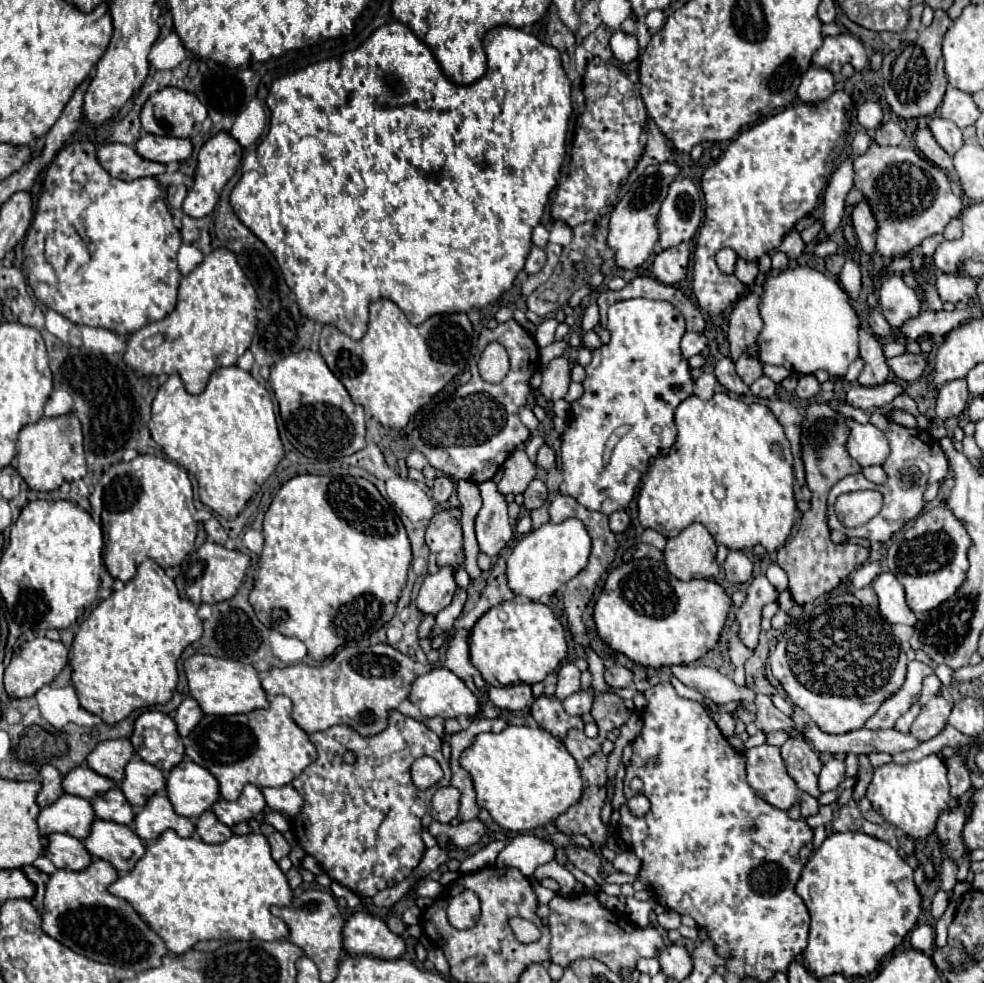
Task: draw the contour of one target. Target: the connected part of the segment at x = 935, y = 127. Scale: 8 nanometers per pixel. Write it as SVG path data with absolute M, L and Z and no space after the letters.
M932 117L930 119L930 131L932 135L936 137L936 141L940 143L940 147L948 153L948 155L954 155L962 145L964 145L964 139L962 139L962 131L950 123L948 119L942 119L942 117Z

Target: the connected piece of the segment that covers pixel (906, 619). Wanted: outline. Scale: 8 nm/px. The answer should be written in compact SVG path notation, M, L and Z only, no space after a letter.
M890 571L880 573L872 581L872 589L878 595L880 614L890 625L894 623L914 625L916 623L916 615L906 605L904 587L898 583L898 579Z

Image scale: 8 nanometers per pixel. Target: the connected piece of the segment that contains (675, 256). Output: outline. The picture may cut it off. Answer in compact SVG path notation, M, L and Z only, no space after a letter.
M680 243L678 247L664 249L662 253L656 255L652 263L652 275L666 285L674 285L682 279L686 279L688 271L688 259L690 259L690 249L688 243Z

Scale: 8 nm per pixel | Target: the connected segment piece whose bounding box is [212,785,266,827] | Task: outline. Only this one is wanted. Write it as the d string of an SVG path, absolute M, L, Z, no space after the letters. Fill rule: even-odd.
M246 785L236 801L218 799L212 805L212 811L214 811L214 815L218 817L220 823L232 827L236 823L250 821L254 815L264 811L264 807L266 807L266 801L262 799L260 789L256 785Z

